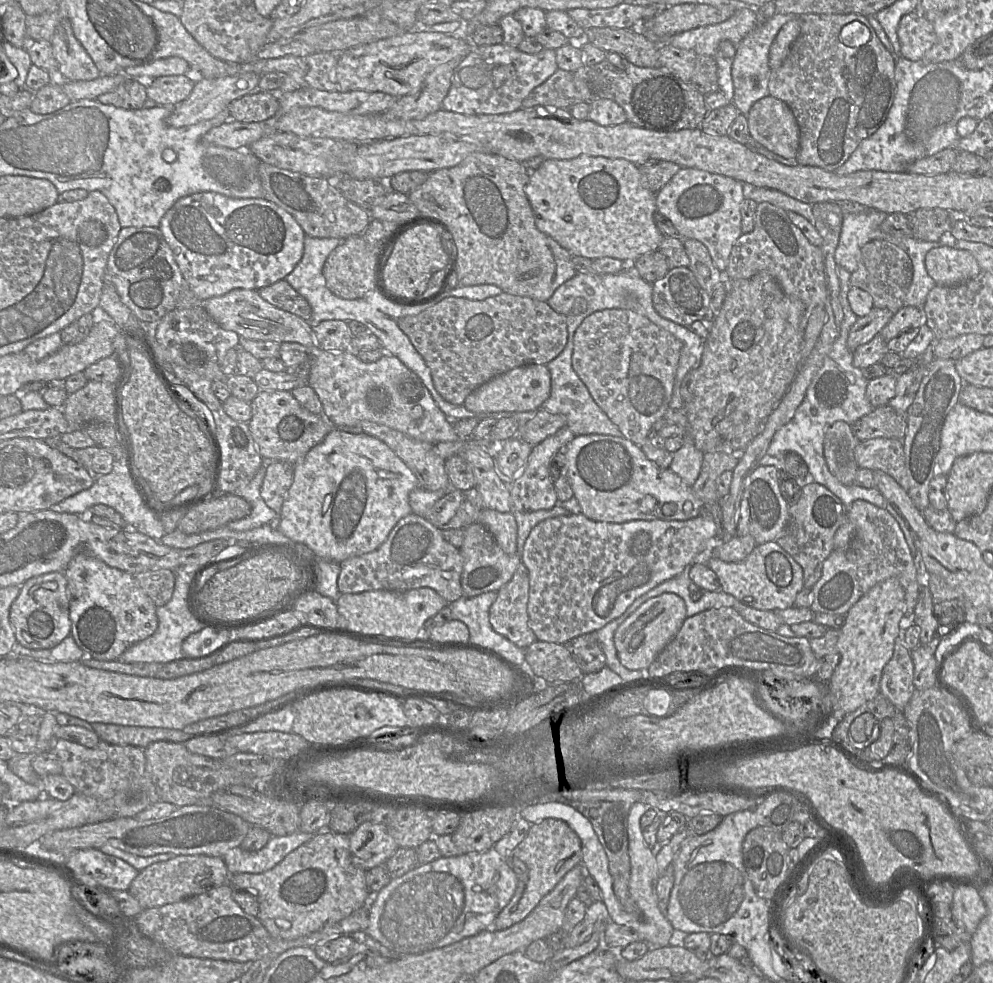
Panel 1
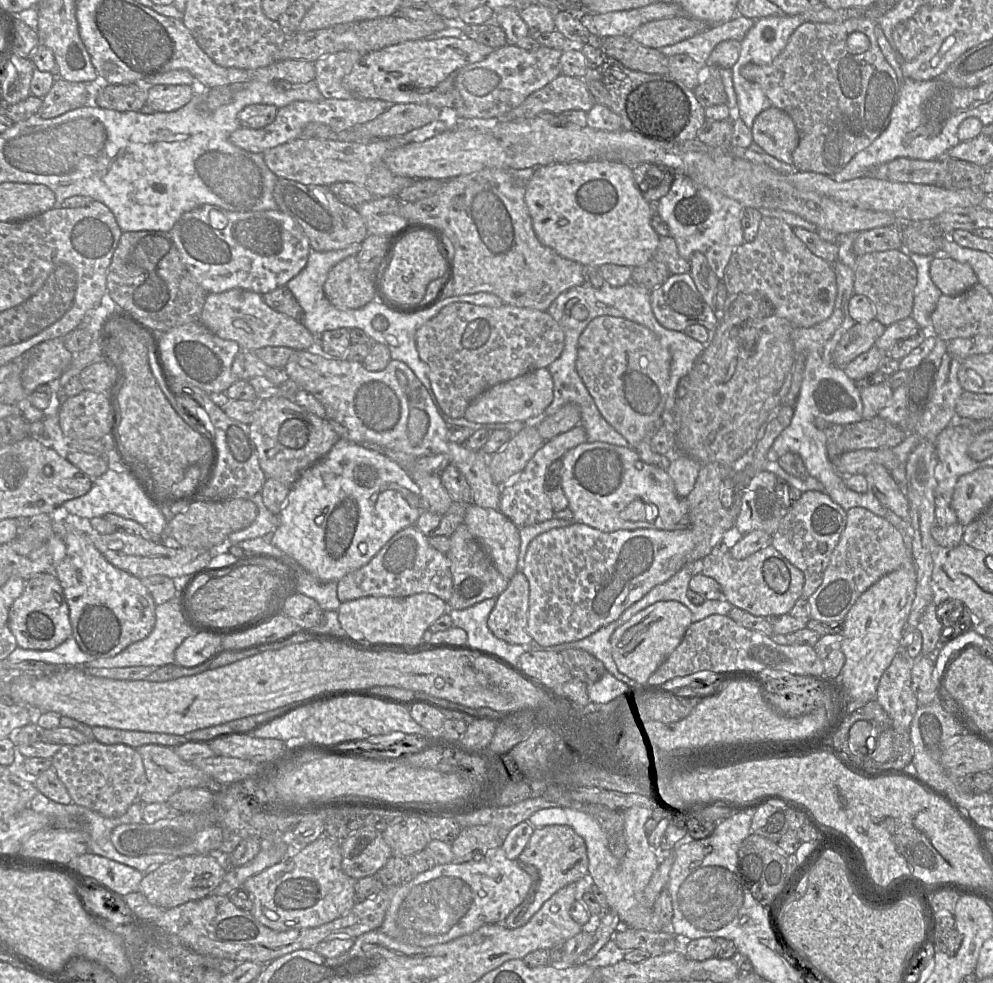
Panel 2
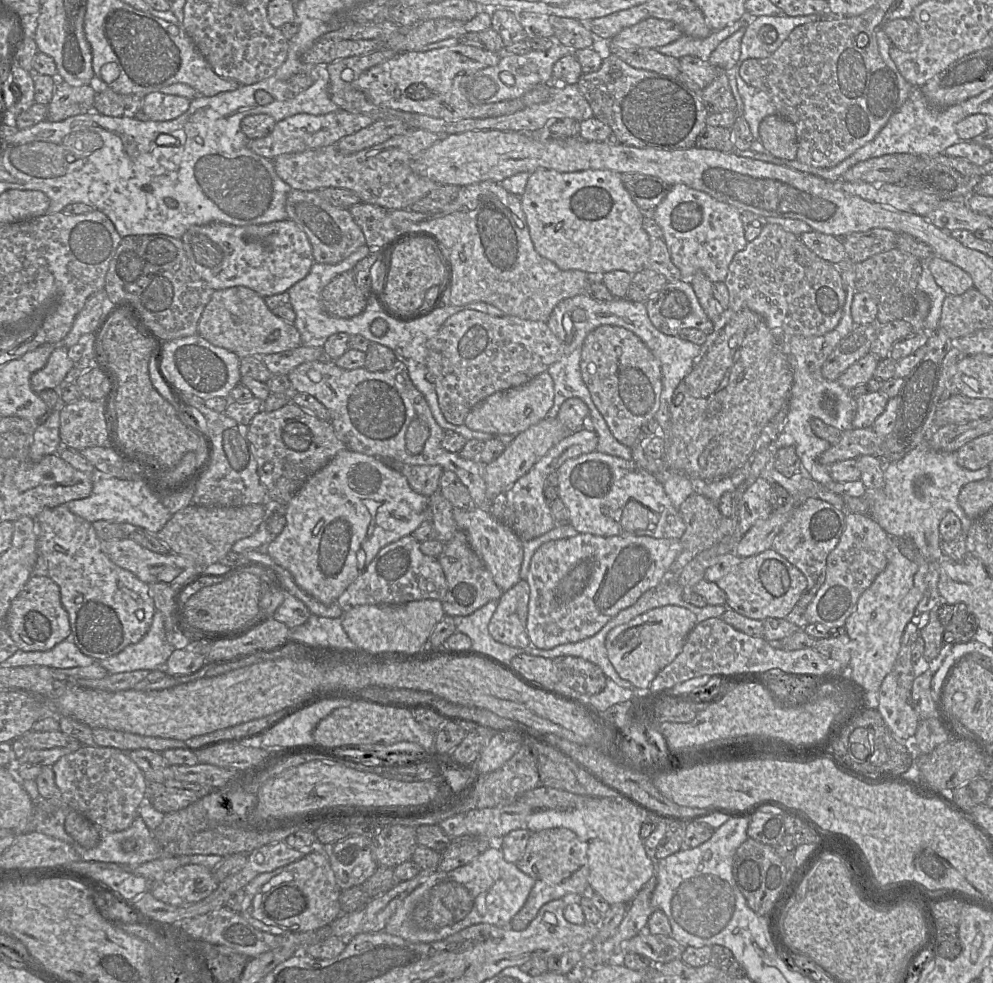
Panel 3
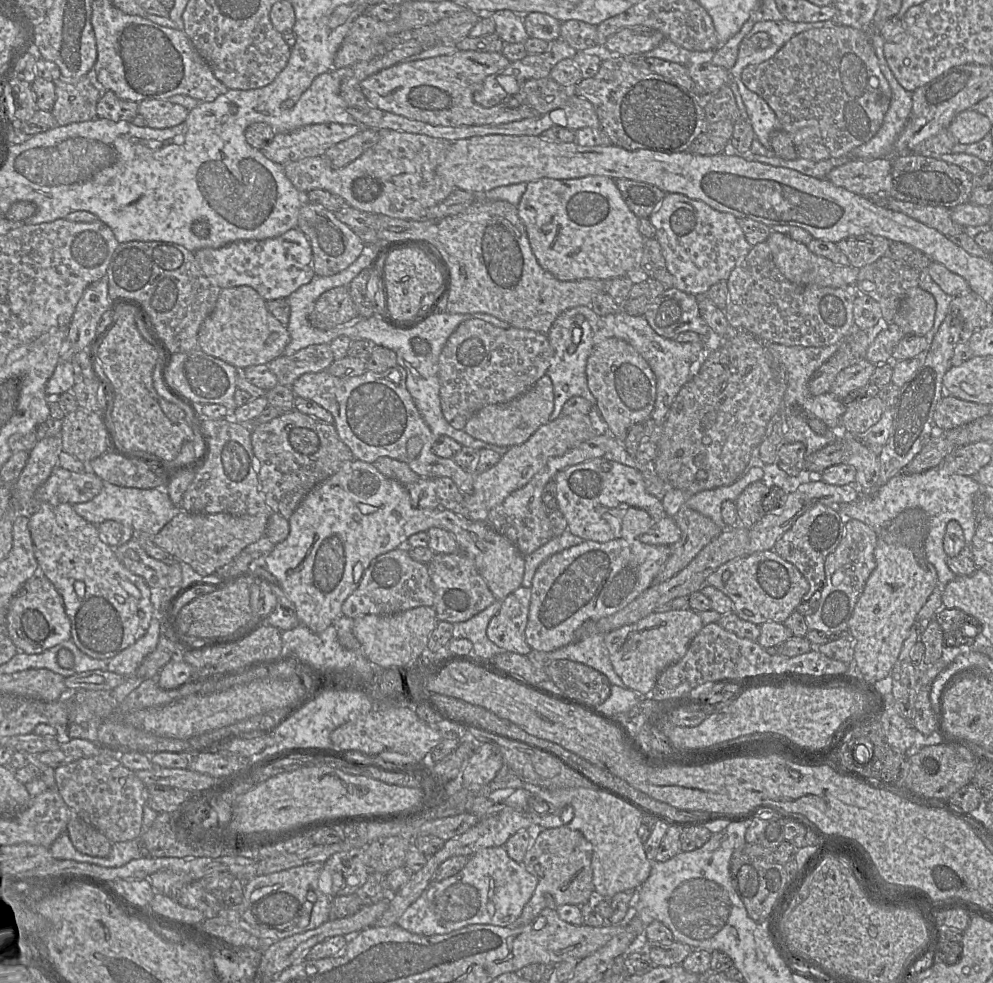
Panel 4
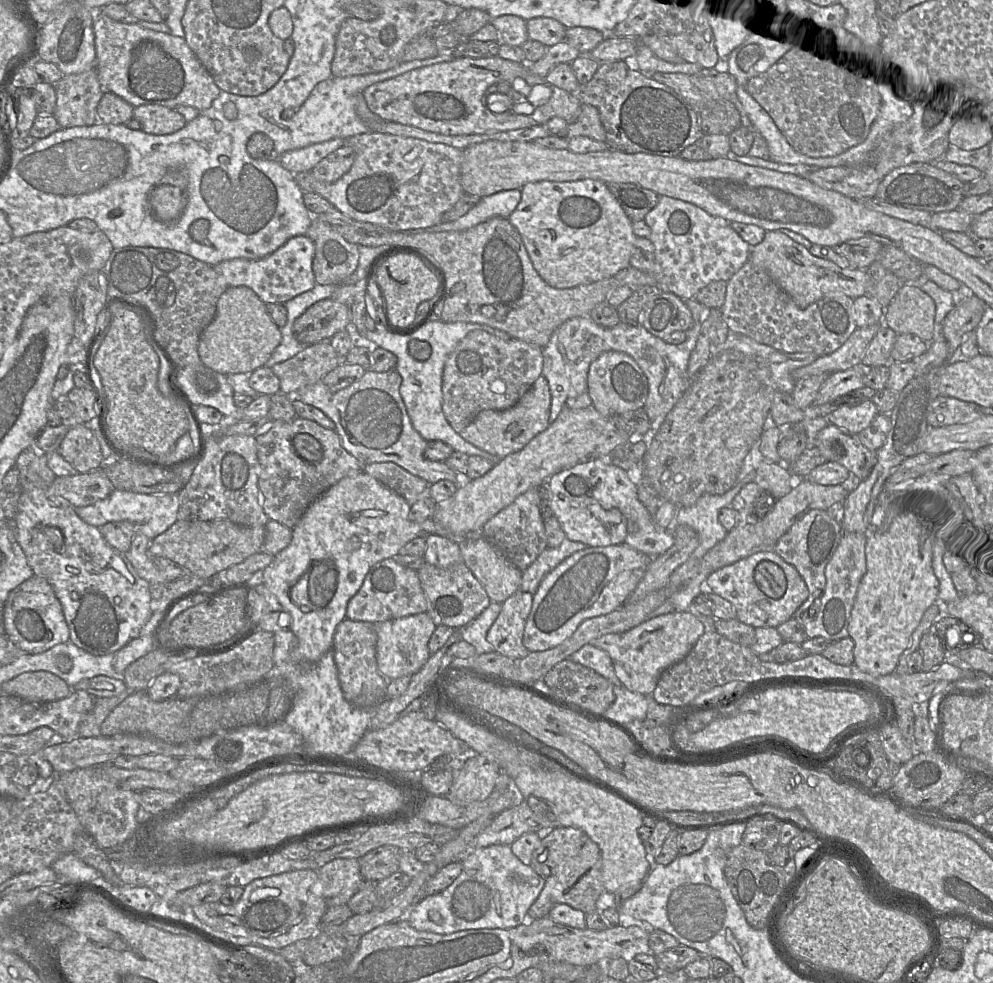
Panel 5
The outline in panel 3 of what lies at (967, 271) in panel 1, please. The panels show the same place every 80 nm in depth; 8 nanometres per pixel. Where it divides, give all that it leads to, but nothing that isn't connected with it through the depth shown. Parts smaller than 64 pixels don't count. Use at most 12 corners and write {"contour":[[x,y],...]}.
{"contour":[[939,256],[929,267],[948,295],[974,287],[967,272]]}

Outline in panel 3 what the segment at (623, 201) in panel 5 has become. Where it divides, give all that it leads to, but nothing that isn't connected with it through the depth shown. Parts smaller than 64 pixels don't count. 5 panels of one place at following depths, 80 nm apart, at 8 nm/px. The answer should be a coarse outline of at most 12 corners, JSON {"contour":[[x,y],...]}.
{"contour":[[623,174],[632,200],[652,214],[670,191],[658,177]]}

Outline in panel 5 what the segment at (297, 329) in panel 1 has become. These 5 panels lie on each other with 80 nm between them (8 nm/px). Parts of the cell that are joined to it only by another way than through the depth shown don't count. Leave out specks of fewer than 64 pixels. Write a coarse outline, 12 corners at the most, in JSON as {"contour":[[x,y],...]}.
{"contour":[[228,287],[199,338],[208,368],[250,374],[282,339],[266,304]]}

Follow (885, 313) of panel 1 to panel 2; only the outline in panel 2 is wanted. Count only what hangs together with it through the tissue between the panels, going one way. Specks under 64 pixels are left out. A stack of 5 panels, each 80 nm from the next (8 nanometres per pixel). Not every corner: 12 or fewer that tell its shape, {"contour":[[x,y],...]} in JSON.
{"contour":[[876,319],[856,323],[838,343],[834,364],[845,368],[884,331]]}

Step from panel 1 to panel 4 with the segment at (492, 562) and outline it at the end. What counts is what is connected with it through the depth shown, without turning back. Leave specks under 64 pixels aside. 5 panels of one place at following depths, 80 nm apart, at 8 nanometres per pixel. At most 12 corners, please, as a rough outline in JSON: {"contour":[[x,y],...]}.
{"contour":[[461,550],[427,568],[438,621],[465,622],[496,601]]}

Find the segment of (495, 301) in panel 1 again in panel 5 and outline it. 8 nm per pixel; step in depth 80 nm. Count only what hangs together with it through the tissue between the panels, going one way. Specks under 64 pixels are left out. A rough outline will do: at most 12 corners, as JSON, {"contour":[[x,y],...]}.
{"contour":[[469,332],[445,362],[443,413],[461,433],[514,406],[543,348]]}

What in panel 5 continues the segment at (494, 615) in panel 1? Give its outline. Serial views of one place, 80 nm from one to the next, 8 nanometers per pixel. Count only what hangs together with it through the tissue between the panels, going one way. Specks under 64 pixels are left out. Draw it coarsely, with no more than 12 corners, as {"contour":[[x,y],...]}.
{"contour":[[521,590],[501,603],[486,635],[496,652],[522,659],[533,595]]}

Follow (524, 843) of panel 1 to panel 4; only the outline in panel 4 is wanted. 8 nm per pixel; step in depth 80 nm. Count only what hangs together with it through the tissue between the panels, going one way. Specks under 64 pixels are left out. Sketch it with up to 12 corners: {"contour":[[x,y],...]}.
{"contour":[[566,826],[540,831],[522,865],[537,887],[513,926],[595,892],[592,845]]}

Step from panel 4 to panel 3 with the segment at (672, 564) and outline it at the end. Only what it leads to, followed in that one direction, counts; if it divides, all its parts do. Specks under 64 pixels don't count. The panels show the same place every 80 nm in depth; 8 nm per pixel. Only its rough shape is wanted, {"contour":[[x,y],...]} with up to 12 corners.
{"contour":[[693,493],[680,506],[686,526],[680,572],[700,552],[738,533],[738,512]]}

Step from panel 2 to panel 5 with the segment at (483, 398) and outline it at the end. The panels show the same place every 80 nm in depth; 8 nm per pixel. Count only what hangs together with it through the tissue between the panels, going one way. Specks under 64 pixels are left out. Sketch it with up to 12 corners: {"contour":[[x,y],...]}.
{"contour":[[541,375],[514,406],[481,411],[460,435],[501,459],[549,426]]}

